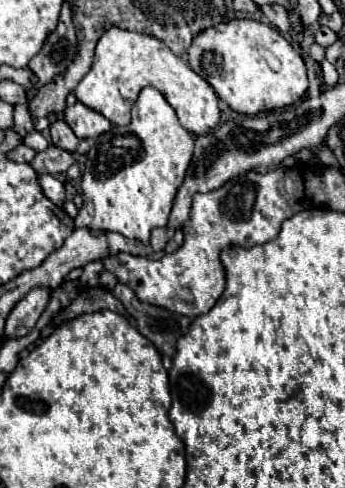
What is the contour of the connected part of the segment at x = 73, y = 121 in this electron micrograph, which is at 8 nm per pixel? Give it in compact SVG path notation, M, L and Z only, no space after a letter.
M76 102L64 110L64 122L78 138L96 138L112 128L112 124L102 114L86 108L82 102Z

